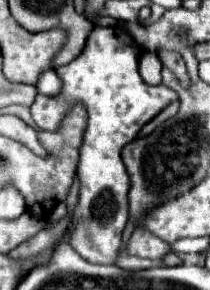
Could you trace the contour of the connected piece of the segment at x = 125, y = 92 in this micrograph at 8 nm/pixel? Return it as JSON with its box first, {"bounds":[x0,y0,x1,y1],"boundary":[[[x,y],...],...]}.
{"bounds":[30,26,178,264],"boundary":[[[96,26],[86,44],[84,50],[78,54],[78,58],[74,58],[70,64],[56,68],[58,78],[62,80],[62,90],[56,96],[44,96],[44,94],[36,94],[32,106],[30,106],[30,114],[34,118],[34,122],[38,124],[38,128],[42,130],[56,130],[64,112],[74,104],[74,102],[82,102],[88,110],[88,126],[84,132],[84,142],[80,148],[80,164],[78,164],[78,178],[80,178],[80,200],[76,206],[76,218],[72,218],[74,224],[74,232],[68,234],[68,242],[74,246],[74,250],[88,262],[92,264],[114,264],[120,244],[122,244],[122,230],[128,222],[128,188],[130,188],[130,180],[126,174],[126,168],[122,164],[120,158],[120,150],[132,142],[136,138],[136,134],[140,132],[140,128],[150,122],[156,114],[160,114],[160,110],[164,110],[168,104],[172,104],[174,100],[178,100],[178,94],[172,92],[166,86],[148,86],[140,74],[138,74],[138,56],[140,56],[140,48],[136,44],[136,40],[122,28],[122,26]]]}

